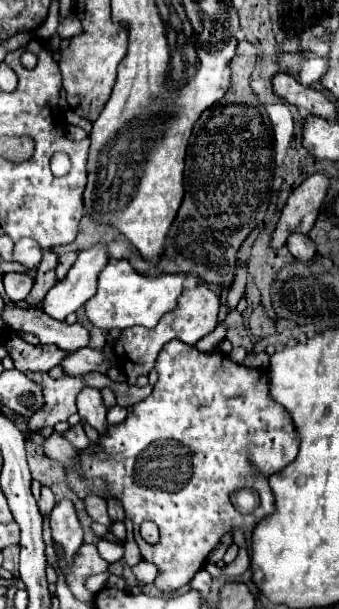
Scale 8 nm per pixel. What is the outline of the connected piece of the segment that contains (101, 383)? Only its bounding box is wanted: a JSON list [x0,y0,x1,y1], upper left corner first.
[26,372,112,434]

